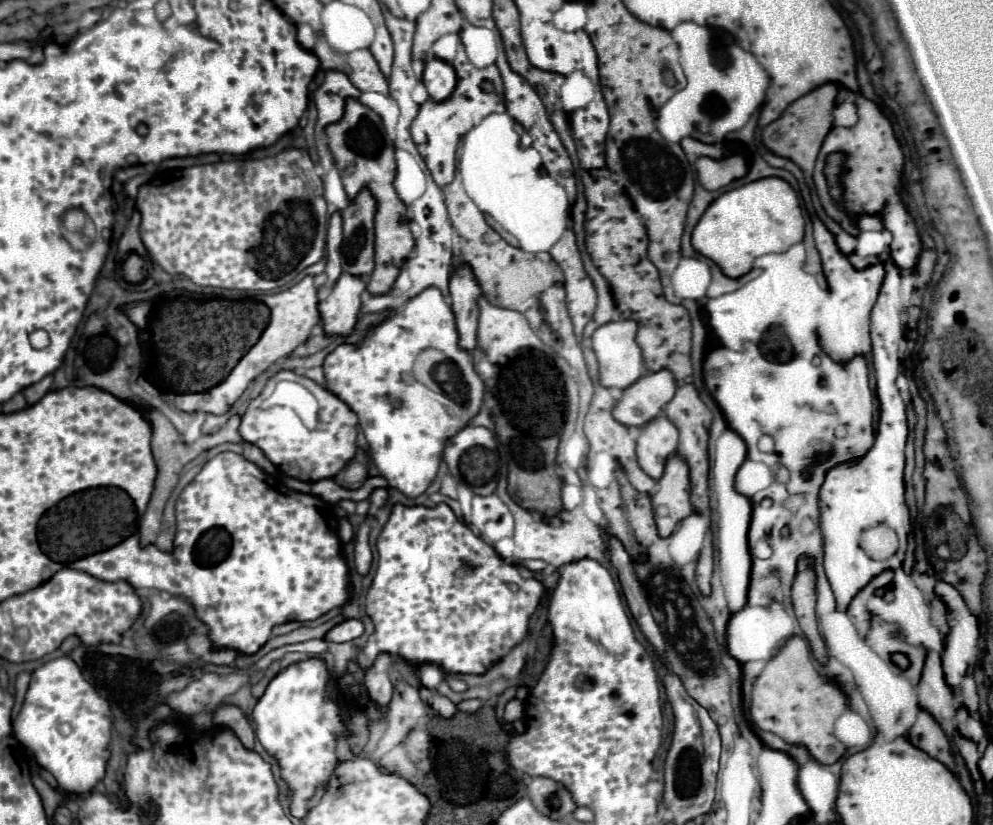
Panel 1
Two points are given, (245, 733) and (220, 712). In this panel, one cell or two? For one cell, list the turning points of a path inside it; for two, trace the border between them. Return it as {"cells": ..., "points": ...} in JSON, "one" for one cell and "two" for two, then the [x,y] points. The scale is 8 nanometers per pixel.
{"cells":"one","points":[[232,721]]}

